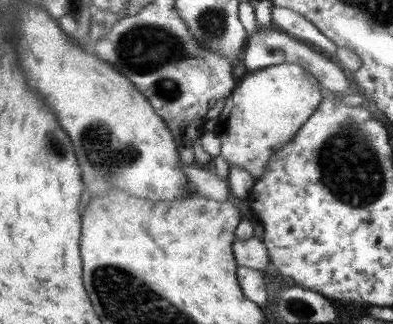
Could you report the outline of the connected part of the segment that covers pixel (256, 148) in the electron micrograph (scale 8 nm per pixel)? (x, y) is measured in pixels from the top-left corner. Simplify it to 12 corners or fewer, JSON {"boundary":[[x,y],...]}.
{"boundary":[[295,63],[247,72],[214,127],[259,180],[323,96]]}

